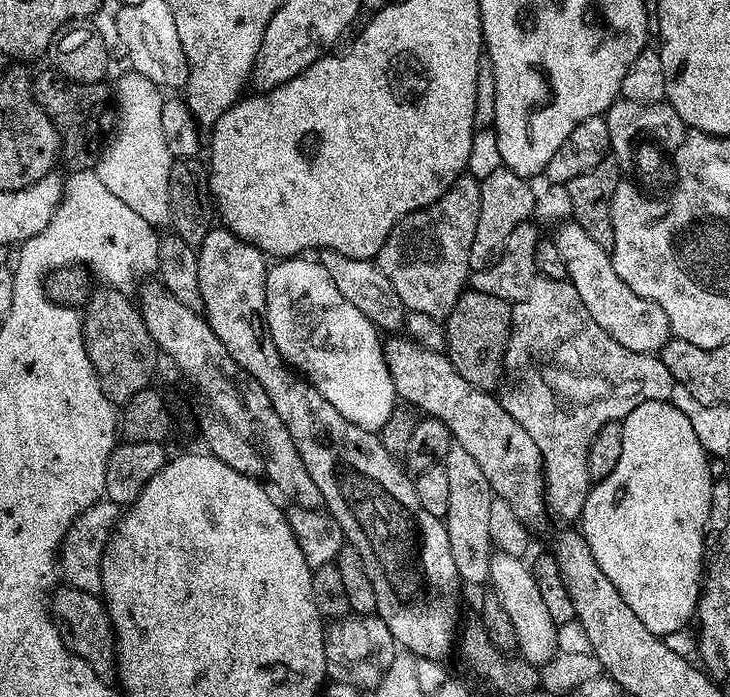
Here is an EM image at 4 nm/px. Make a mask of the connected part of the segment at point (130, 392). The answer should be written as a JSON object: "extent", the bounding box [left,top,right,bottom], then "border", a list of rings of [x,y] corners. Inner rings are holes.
{"extent":[83,290,158,406],"border":[[[114,290],[104,291],[108,292],[96,292],[93,294],[92,301],[88,304],[88,313],[86,311],[83,313],[84,349],[88,351],[92,368],[96,372],[96,377],[100,380],[100,385],[106,394],[106,398],[114,406],[123,406],[127,404],[130,398],[134,398],[134,394],[138,394],[138,390],[149,387],[153,383],[152,375],[156,372],[158,349],[155,342],[150,338],[139,311],[133,305],[131,308],[121,297],[123,296],[121,293]]]}

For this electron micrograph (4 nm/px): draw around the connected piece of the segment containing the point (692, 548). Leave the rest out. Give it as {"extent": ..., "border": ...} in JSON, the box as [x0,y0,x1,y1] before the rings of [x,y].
{"extent":[578,400,714,638],"border":[[[651,400],[642,402],[642,406],[634,406],[634,410],[630,410],[630,414],[624,417],[620,424],[620,434],[622,436],[622,452],[618,454],[618,462],[614,462],[614,470],[610,470],[610,474],[606,474],[589,487],[584,509],[578,517],[578,531],[586,538],[586,542],[590,546],[590,554],[594,554],[594,562],[598,562],[598,566],[602,566],[602,574],[606,574],[606,578],[610,578],[610,582],[614,584],[614,590],[618,590],[618,594],[626,600],[626,606],[630,606],[630,610],[634,610],[634,614],[638,614],[638,619],[642,622],[642,626],[646,626],[646,630],[663,638],[674,634],[674,630],[689,627],[688,619],[691,616],[693,619],[698,612],[702,577],[706,572],[704,536],[706,537],[708,532],[710,494],[714,479],[708,465],[710,457],[704,451],[702,444],[698,442],[698,436],[694,434],[690,420],[668,400]]]}

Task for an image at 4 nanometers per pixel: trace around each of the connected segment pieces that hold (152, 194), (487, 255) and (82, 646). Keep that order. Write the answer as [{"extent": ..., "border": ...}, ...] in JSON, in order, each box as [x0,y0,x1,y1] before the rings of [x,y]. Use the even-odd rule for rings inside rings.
[{"extent":[95,72,174,228],"border":[[[126,72],[118,82],[118,94],[114,96],[118,102],[118,120],[114,128],[114,136],[103,145],[100,159],[97,161],[95,173],[103,186],[112,195],[126,204],[136,216],[142,218],[151,227],[162,228],[171,223],[169,202],[169,174],[174,158],[168,149],[168,143],[162,132],[161,106],[163,93],[156,84],[144,75]]]},{"extent":[469,167,536,273],"border":[[[500,167],[486,179],[480,181],[478,202],[478,224],[474,226],[474,242],[470,242],[469,273],[486,270],[502,254],[506,238],[514,226],[525,223],[536,207],[536,192],[523,176],[514,174],[509,168]]]},{"extent":[50,586,116,681],"border":[[[60,586],[51,593],[50,612],[58,621],[60,637],[68,651],[86,662],[99,680],[111,681],[116,675],[116,644],[101,599],[91,592]]]}]

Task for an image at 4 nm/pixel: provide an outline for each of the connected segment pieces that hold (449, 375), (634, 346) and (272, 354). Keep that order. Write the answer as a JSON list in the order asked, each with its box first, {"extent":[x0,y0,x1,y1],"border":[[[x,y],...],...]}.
[{"extent":[382,338,546,526],"border":[[[388,338],[383,341],[382,351],[384,353],[384,364],[388,367],[388,376],[392,379],[392,384],[394,390],[396,391],[397,397],[405,405],[411,406],[417,413],[423,414],[425,417],[431,418],[433,420],[441,420],[452,435],[453,441],[462,446],[462,450],[466,450],[467,453],[474,458],[474,462],[478,462],[478,466],[482,470],[482,474],[486,474],[486,482],[490,482],[493,493],[499,499],[510,502],[510,510],[514,510],[514,514],[518,514],[518,518],[529,526],[535,526],[535,524],[540,524],[546,517],[546,501],[544,499],[544,463],[540,457],[540,451],[538,446],[534,446],[534,440],[530,438],[530,434],[526,434],[526,430],[522,430],[522,426],[518,426],[518,422],[514,418],[510,418],[510,414],[506,414],[504,408],[501,406],[499,399],[492,392],[483,392],[481,388],[475,388],[470,386],[470,382],[466,382],[466,378],[462,378],[458,374],[456,367],[448,361],[447,355],[443,351],[437,350],[432,346],[423,346],[424,348],[419,348],[412,340],[396,340],[400,338]]]},{"extent":[550,222,670,353],"border":[[[565,222],[555,229],[550,240],[557,247],[562,262],[565,263],[565,274],[568,281],[578,290],[578,298],[582,298],[582,306],[622,346],[631,352],[659,353],[665,342],[670,338],[670,329],[666,314],[662,314],[662,306],[658,306],[652,300],[642,298],[614,274],[612,257],[609,249],[598,246],[582,226],[574,222]]]},{"extent":[196,226,462,661],"border":[[[214,226],[206,234],[206,238],[202,238],[202,242],[196,248],[196,261],[198,262],[198,290],[200,291],[200,302],[202,305],[203,315],[206,317],[208,324],[214,330],[214,334],[222,342],[222,346],[226,346],[226,350],[230,354],[230,358],[234,358],[234,362],[243,372],[248,373],[253,380],[259,384],[270,402],[272,408],[276,411],[278,418],[282,420],[286,426],[286,430],[290,434],[290,438],[296,444],[298,454],[302,458],[302,462],[310,478],[314,480],[314,486],[318,486],[320,491],[320,499],[323,507],[329,516],[336,520],[338,526],[341,527],[341,533],[344,535],[345,541],[354,546],[354,550],[358,550],[358,558],[362,558],[362,566],[366,566],[366,578],[370,578],[370,586],[374,586],[374,602],[376,603],[375,615],[379,616],[382,622],[386,622],[386,626],[390,630],[390,634],[396,639],[397,645],[401,649],[407,650],[411,655],[421,660],[438,660],[443,661],[444,655],[448,651],[453,651],[454,645],[458,640],[458,628],[456,632],[456,622],[460,618],[460,588],[462,589],[462,581],[458,574],[458,566],[454,566],[454,558],[450,554],[450,538],[444,529],[444,522],[441,517],[426,514],[426,510],[422,510],[420,503],[416,501],[416,485],[413,477],[398,463],[397,457],[390,455],[382,446],[379,435],[374,432],[368,432],[365,428],[358,428],[349,423],[348,420],[342,419],[334,409],[321,400],[316,393],[316,389],[309,386],[293,369],[289,368],[273,346],[271,339],[266,335],[266,320],[262,313],[265,311],[266,304],[266,274],[269,265],[266,261],[265,253],[259,248],[255,248],[253,244],[246,243],[242,238],[238,238],[234,233],[229,232],[223,226]]]}]

